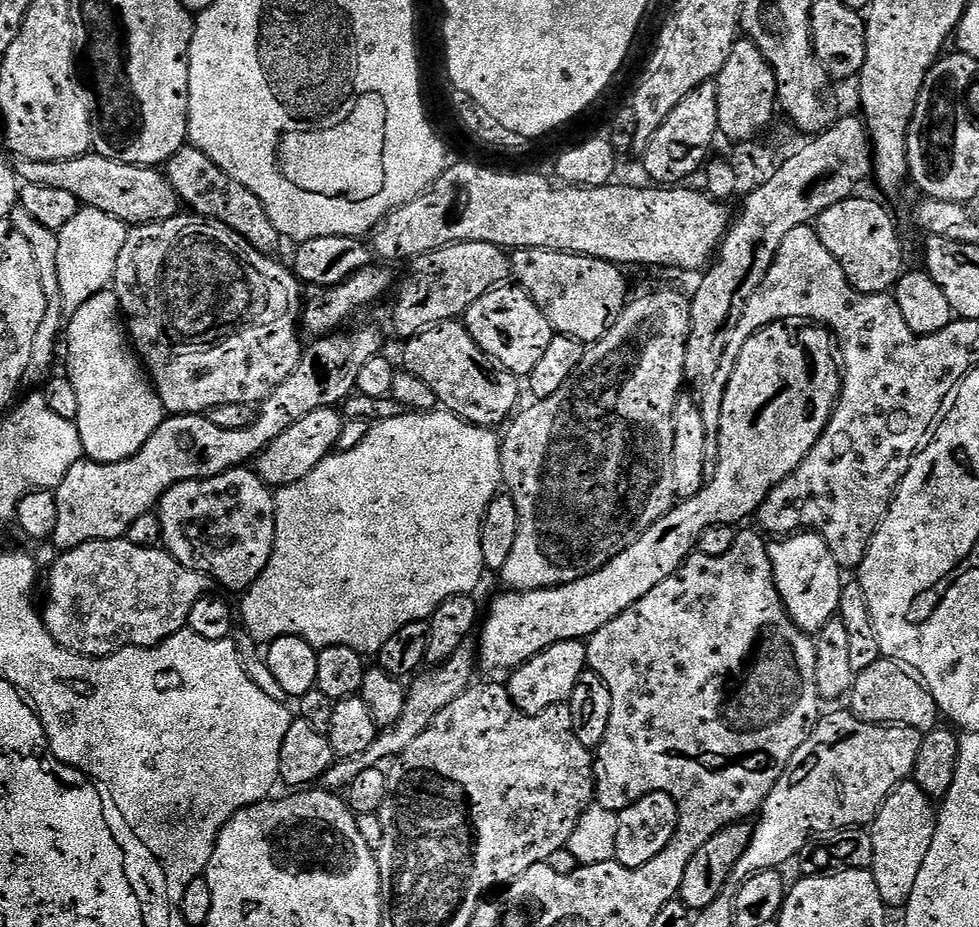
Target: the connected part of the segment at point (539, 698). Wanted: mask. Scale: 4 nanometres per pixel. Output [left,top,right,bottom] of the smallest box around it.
[506,640,588,716]

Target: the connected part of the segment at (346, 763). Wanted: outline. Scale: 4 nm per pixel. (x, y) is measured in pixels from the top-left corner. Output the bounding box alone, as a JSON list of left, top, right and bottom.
[322,643,478,789]

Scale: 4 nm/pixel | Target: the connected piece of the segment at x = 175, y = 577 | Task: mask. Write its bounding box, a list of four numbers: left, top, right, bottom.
[42,538,213,656]

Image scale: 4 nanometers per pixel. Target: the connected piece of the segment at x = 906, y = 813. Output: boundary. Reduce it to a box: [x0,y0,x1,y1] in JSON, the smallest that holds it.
[870,782,938,909]

